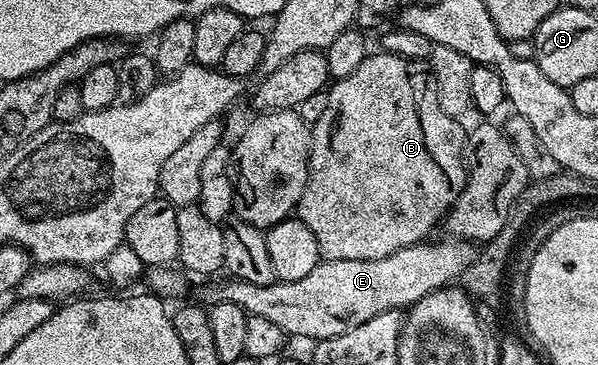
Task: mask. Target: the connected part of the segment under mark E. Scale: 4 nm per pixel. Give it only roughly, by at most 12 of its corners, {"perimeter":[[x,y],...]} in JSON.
{"perimeter":[[468,241],[322,259],[304,279],[225,279],[225,301],[317,343],[457,282]]}

